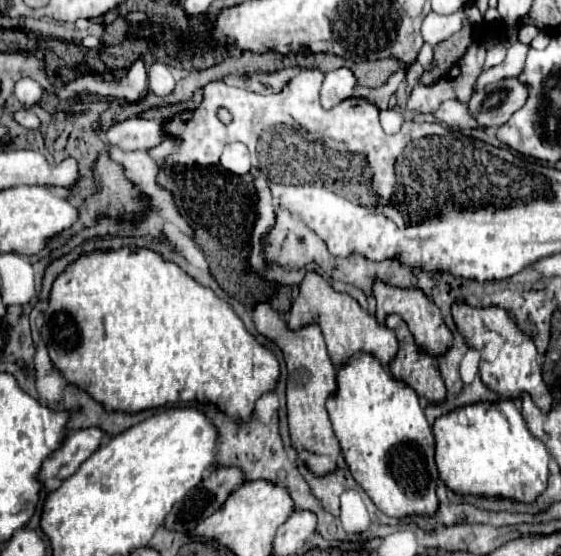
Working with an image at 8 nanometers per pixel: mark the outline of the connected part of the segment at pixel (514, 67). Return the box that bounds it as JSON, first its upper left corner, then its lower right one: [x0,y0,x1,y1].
[476,42,528,90]

